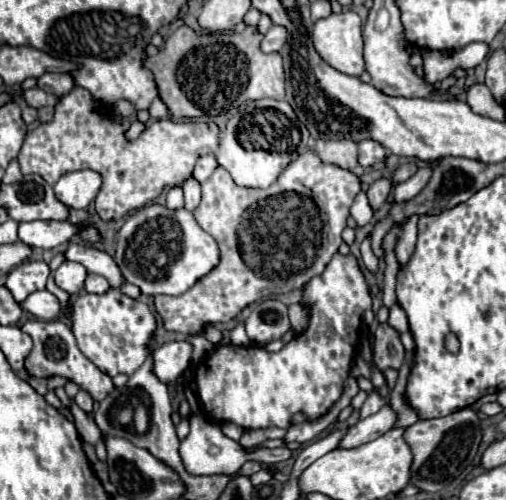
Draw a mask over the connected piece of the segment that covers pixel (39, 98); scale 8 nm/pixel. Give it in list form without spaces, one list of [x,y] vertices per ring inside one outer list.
[[[32,88],[23,91],[22,98],[25,99],[26,103],[33,108],[39,109],[44,106],[54,107],[58,103],[59,97],[46,93],[46,91],[40,88]]]

